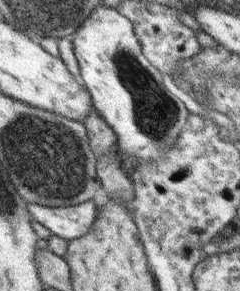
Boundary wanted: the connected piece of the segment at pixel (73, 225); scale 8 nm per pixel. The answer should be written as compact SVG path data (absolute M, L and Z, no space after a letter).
M88 201L75 206L50 207L30 202L28 208L33 219L52 231L53 235L71 240L86 235L96 221L99 201Z

